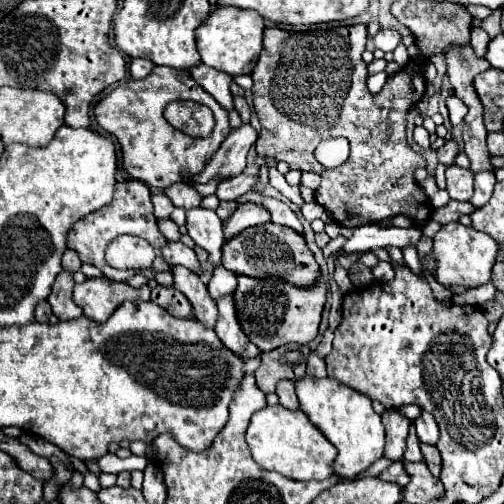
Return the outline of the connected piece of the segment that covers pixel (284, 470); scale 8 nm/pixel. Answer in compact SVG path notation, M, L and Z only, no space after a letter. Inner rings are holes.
M280 404L262 408L248 424L246 442L252 450L252 458L264 470L278 472L292 480L326 480L334 474L332 462L336 458L336 448L302 410L288 410Z

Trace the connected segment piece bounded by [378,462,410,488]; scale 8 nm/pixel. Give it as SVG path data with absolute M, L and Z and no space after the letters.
M402 462L390 464L384 472L380 472L378 478L380 478L380 480L386 480L386 482L394 482L394 484L398 484L400 488L404 488L404 486L410 482L410 480L408 480L408 474L404 474Z

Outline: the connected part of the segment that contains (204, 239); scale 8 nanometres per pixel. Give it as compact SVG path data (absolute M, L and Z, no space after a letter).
M192 208L188 210L188 234L196 246L208 252L208 262L218 268L220 266L220 246L224 244L222 220L216 216L214 210Z

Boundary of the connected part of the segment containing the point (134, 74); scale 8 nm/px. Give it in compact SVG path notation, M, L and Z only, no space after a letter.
M134 58L134 60L130 60L130 78L132 80L142 80L142 78L146 78L152 72L152 68L154 68L152 62Z

